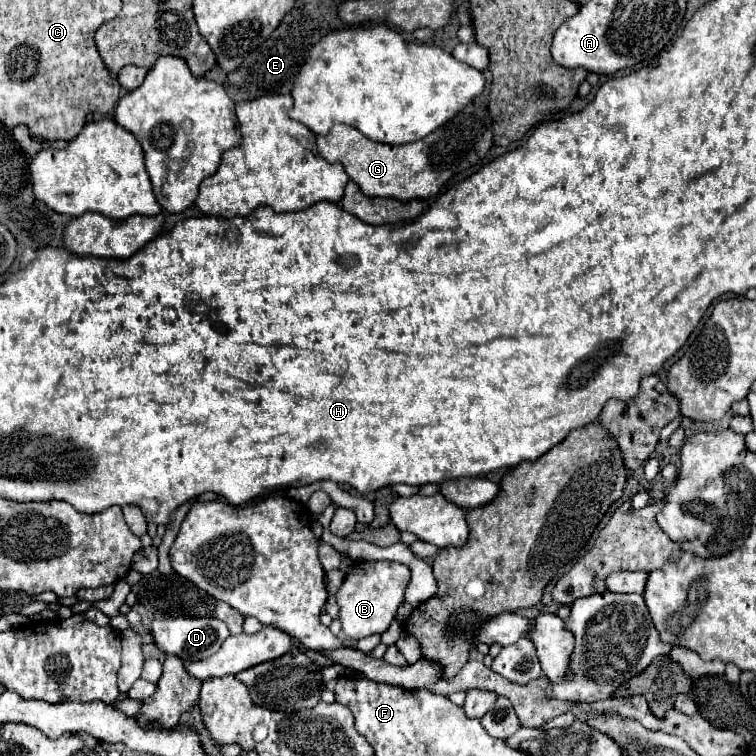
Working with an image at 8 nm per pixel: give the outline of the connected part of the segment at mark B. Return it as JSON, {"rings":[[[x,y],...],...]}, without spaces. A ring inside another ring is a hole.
{"rings":[[[355,561],[337,591],[339,621],[343,625],[343,635],[357,641],[373,633],[383,633],[395,619],[395,613],[403,601],[405,589],[409,585],[411,571],[403,563],[393,561]]]}

